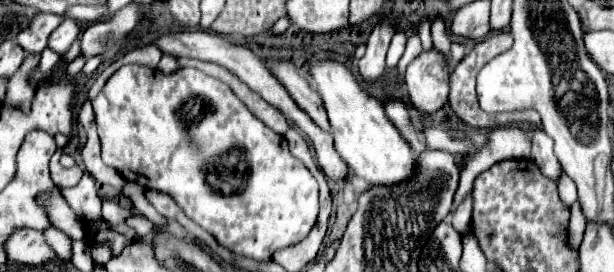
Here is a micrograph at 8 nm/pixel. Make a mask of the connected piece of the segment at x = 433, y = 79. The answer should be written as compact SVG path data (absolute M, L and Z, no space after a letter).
M434 48L422 52L406 70L406 86L412 106L422 114L434 114L448 102L450 70Z

